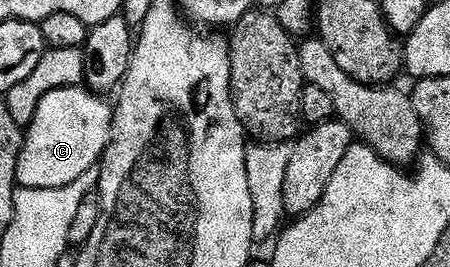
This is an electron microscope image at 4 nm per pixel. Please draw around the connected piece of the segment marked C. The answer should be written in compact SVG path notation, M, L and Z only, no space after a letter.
M85 87L72 89L57 89L44 99L40 99L40 107L25 130L24 140L18 151L18 180L17 184L24 189L55 189L68 187L68 183L76 183L84 171L95 168L102 160L106 145L110 142L110 128L114 122L114 110L111 102L99 94L91 93Z

